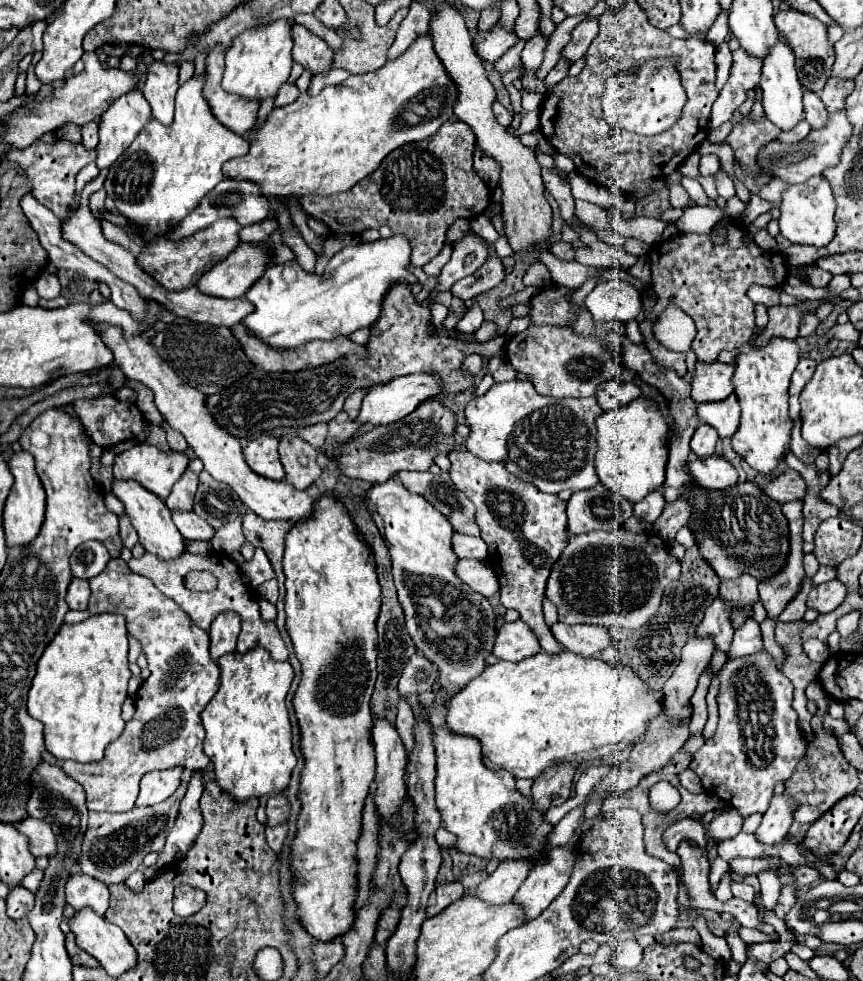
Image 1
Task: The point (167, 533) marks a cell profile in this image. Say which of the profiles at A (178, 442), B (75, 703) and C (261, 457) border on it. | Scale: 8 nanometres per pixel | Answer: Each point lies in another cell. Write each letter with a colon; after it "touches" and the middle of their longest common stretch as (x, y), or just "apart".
A: apart
B: apart
C: apart

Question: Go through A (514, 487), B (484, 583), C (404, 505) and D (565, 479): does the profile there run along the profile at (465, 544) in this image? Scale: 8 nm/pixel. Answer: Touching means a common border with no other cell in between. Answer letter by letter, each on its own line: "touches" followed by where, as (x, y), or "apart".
A: touches (486, 545)
B: touches (471, 558)
C: touches (452, 547)
D: apart

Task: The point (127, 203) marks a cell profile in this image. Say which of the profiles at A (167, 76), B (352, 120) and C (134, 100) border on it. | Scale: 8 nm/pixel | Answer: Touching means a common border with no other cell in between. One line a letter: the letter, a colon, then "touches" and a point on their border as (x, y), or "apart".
A: touches (173, 112)
B: touches (235, 157)
C: touches (129, 144)

